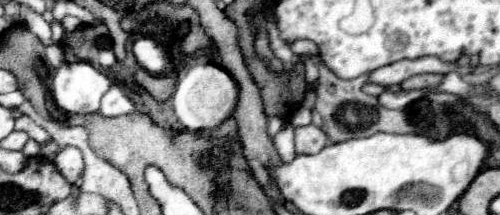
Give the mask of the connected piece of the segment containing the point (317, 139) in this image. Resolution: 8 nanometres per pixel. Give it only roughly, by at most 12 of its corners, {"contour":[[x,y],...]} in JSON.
{"contour":[[315,125],[295,129],[295,151],[313,155],[329,143]]}

